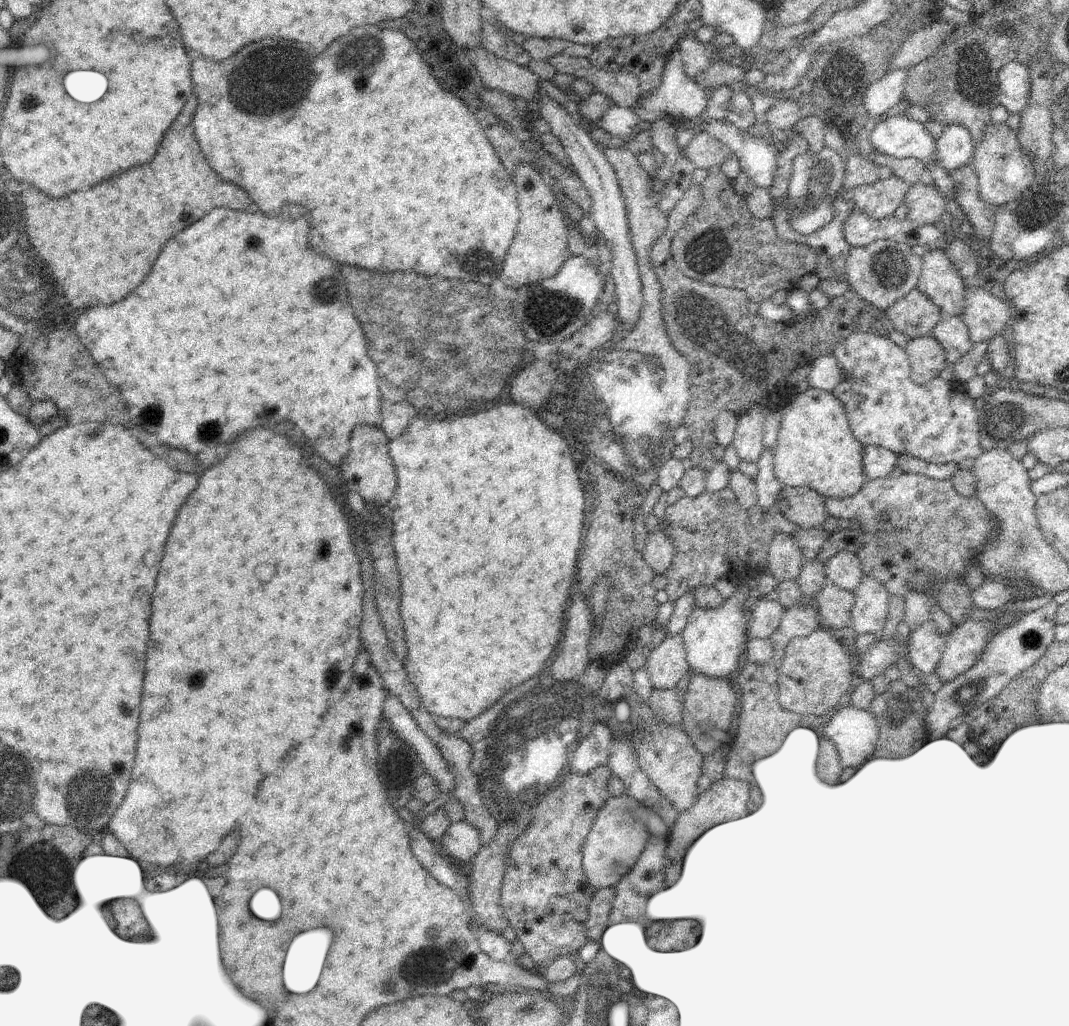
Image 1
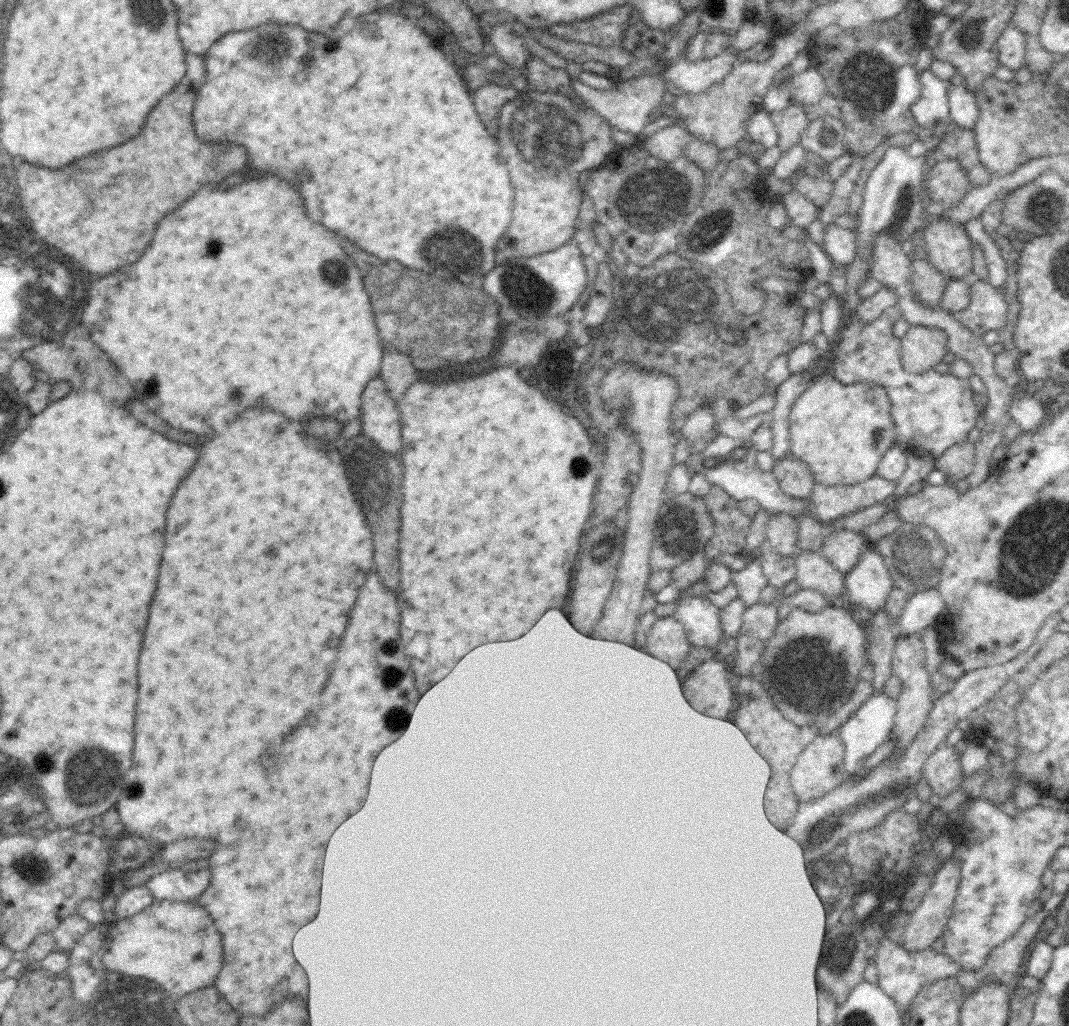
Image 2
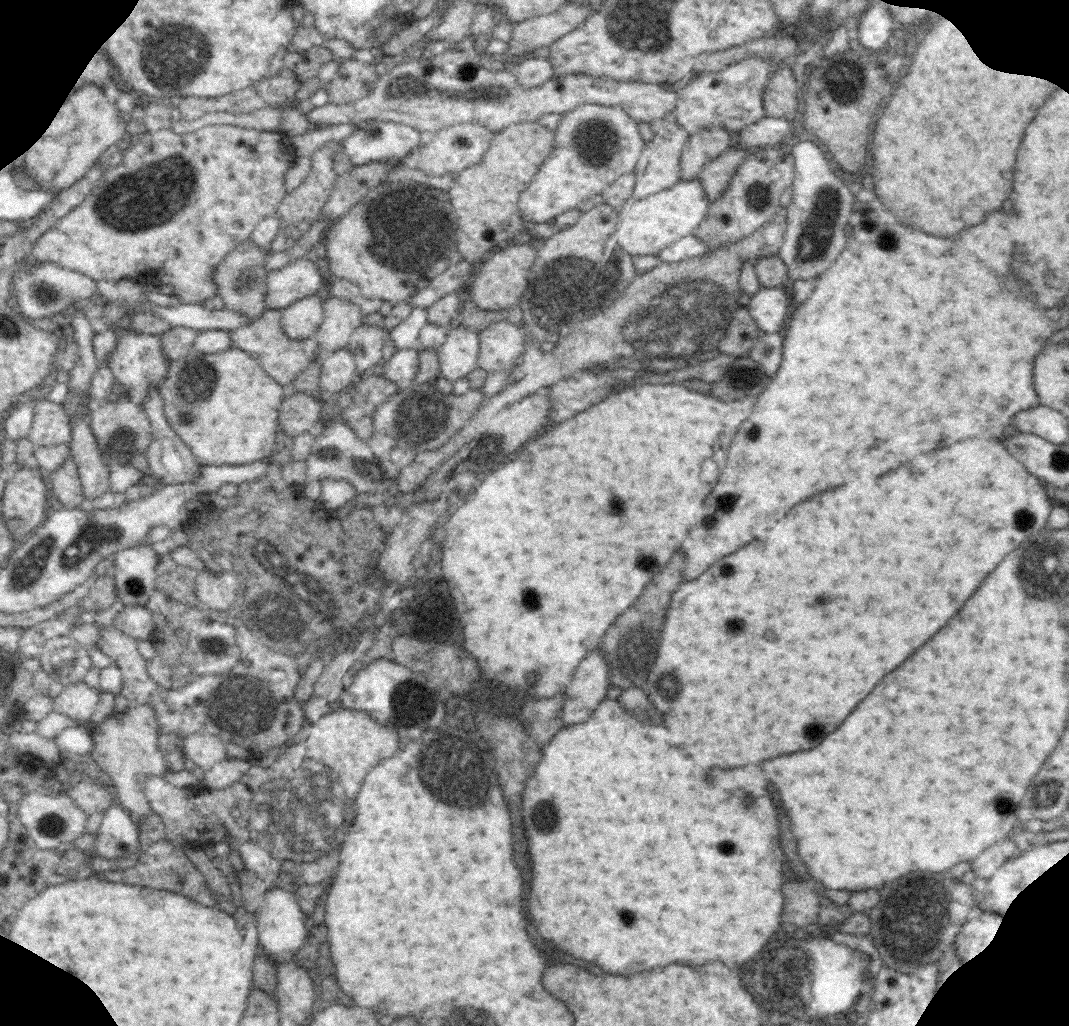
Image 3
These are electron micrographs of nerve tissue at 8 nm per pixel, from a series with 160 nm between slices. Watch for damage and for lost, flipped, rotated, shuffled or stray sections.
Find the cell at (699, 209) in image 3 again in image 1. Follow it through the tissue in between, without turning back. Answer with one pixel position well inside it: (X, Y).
(621, 829)

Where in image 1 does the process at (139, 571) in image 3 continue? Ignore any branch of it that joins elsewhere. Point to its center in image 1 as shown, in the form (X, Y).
(884, 272)

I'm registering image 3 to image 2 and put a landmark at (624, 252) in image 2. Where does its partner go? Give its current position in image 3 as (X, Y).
(300, 679)

